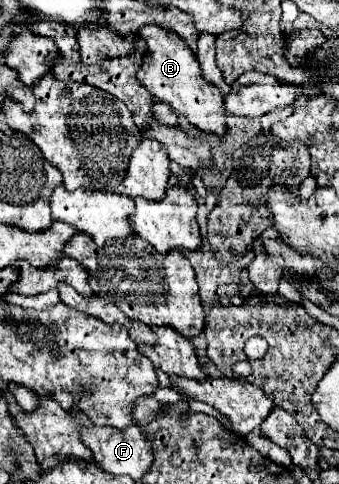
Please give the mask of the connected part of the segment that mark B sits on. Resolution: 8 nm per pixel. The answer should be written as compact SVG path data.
M157 25L141 29L141 37L147 41L149 49L149 55L141 67L141 83L147 87L147 91L155 99L167 103L177 115L187 117L189 123L199 131L223 137L227 133L223 93L203 79L201 65L185 41L181 41L181 37L173 37L165 29L157 29Z

